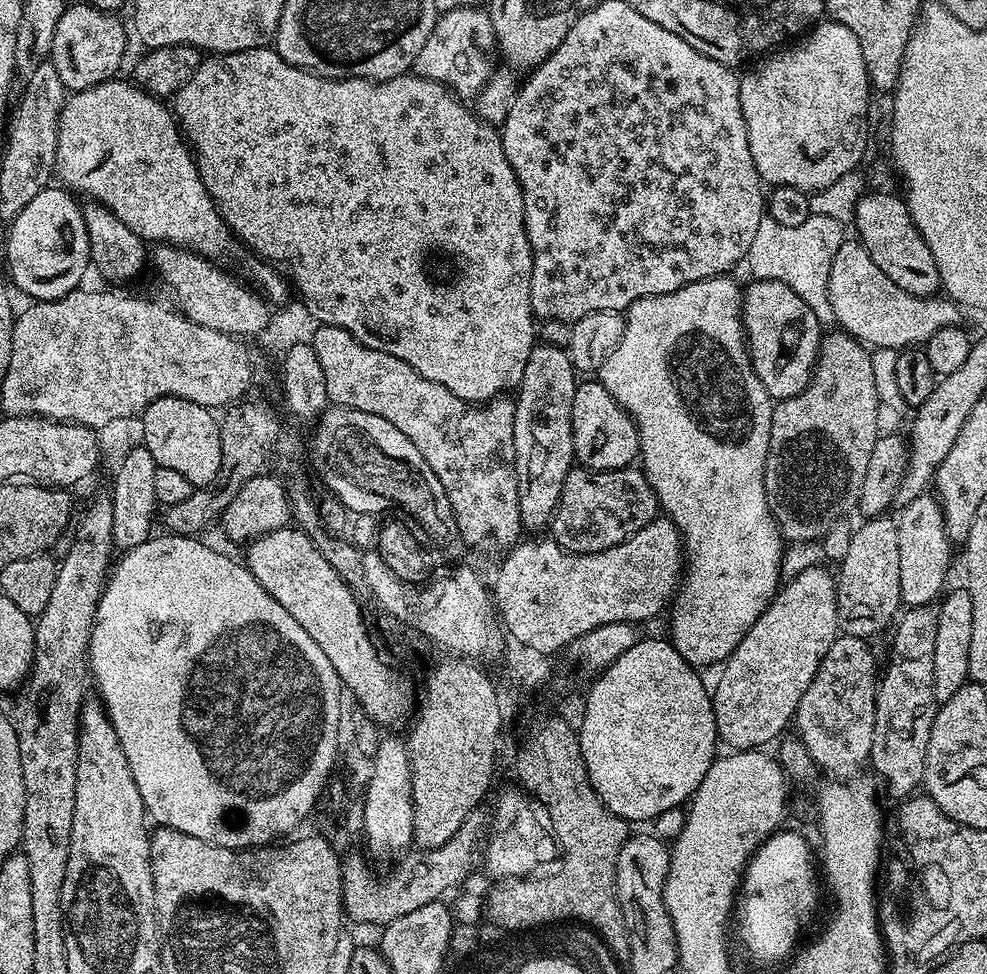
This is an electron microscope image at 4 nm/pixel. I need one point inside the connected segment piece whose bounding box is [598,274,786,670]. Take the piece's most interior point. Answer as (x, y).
(682, 372)

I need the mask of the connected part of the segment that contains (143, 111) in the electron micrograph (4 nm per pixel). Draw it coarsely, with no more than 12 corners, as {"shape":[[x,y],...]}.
{"shape":[[65,99],[55,179],[145,242],[238,248],[173,109]]}

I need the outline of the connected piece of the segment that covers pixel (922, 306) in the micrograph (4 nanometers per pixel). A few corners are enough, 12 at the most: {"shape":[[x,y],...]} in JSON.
{"shape":[[845,239],[830,266],[835,323],[873,349],[920,346],[961,323],[906,294]]}

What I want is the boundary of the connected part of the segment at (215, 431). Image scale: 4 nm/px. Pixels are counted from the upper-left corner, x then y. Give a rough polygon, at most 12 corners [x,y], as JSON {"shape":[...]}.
{"shape":[[163,396],[142,413],[161,468],[207,488],[222,466],[209,409]]}

